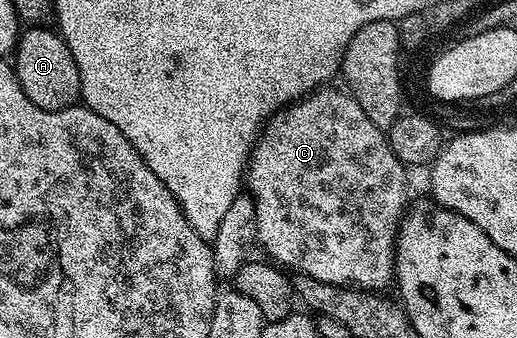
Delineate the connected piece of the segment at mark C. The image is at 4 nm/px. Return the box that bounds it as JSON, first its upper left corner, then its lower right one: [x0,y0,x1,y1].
[246,88,410,292]

